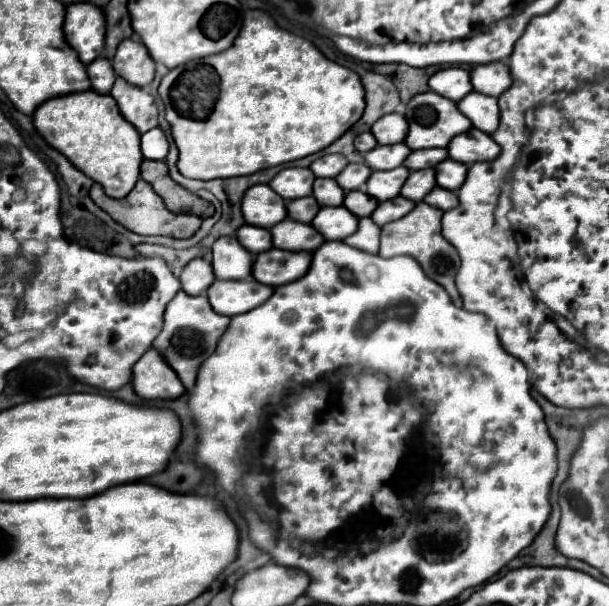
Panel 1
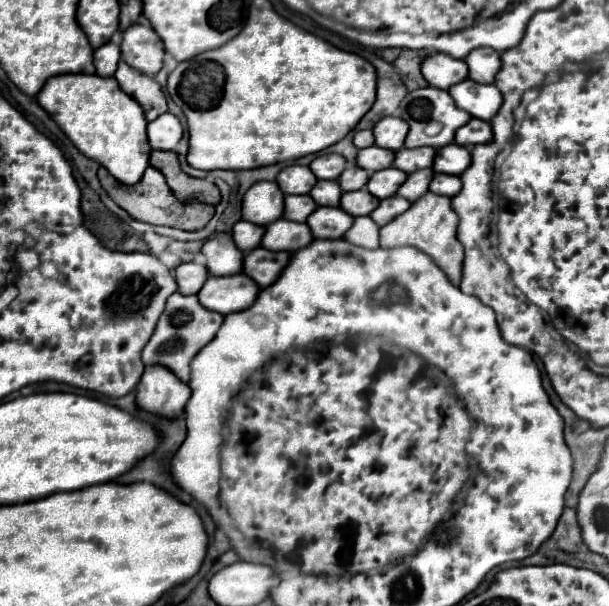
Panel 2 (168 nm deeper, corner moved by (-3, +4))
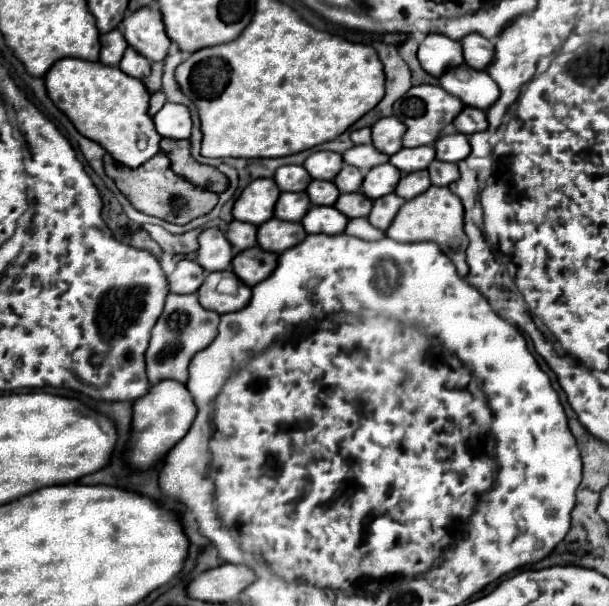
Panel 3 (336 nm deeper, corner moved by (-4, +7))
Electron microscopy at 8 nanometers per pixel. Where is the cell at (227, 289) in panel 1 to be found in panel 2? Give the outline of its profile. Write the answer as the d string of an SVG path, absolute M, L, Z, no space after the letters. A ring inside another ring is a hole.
M244 273L230 277L208 277L204 287L198 291L198 301L208 311L228 315L248 309L256 301L258 291L256 283L252 283L252 279Z

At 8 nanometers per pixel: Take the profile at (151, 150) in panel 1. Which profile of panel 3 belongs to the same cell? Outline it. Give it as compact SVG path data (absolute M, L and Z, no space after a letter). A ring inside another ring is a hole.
M167 102L155 116L153 116L155 128L159 136L163 138L173 138L173 140L183 140L191 136L191 114L187 106L183 104L171 104Z

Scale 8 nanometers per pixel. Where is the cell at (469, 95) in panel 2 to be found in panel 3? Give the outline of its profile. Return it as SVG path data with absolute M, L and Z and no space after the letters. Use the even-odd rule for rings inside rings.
M463 64L463 68L453 68L453 72L445 72L445 76L441 76L441 86L449 94L461 98L465 106L473 106L483 112L499 98L499 88L491 76L487 72L477 72L467 64Z

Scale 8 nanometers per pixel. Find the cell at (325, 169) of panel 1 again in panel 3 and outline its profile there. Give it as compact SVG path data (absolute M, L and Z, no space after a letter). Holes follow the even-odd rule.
M315 152L305 160L305 170L319 180L333 180L343 168L343 156L337 152Z

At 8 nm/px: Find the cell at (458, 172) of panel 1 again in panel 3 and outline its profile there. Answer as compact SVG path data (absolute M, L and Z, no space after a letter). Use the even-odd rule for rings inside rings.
M451 134L451 136L441 136L437 142L435 142L435 148L437 148L437 160L441 162L461 162L469 156L471 152L471 146L469 146L469 140L461 134Z

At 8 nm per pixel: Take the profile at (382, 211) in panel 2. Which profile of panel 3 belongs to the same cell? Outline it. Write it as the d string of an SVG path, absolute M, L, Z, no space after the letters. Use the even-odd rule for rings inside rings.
M387 194L383 198L377 198L373 202L373 210L369 214L371 224L377 226L377 228L381 228L385 232L403 204L405 204L405 200L401 196L397 196L397 194Z

